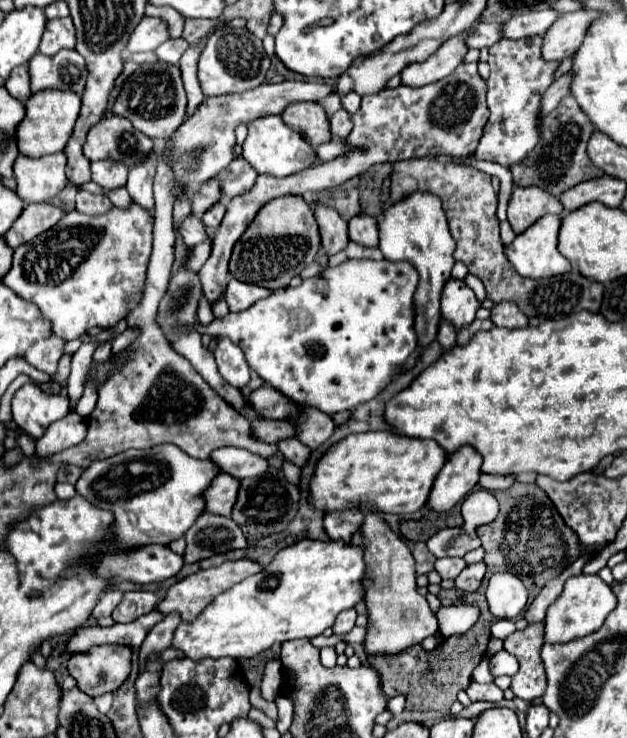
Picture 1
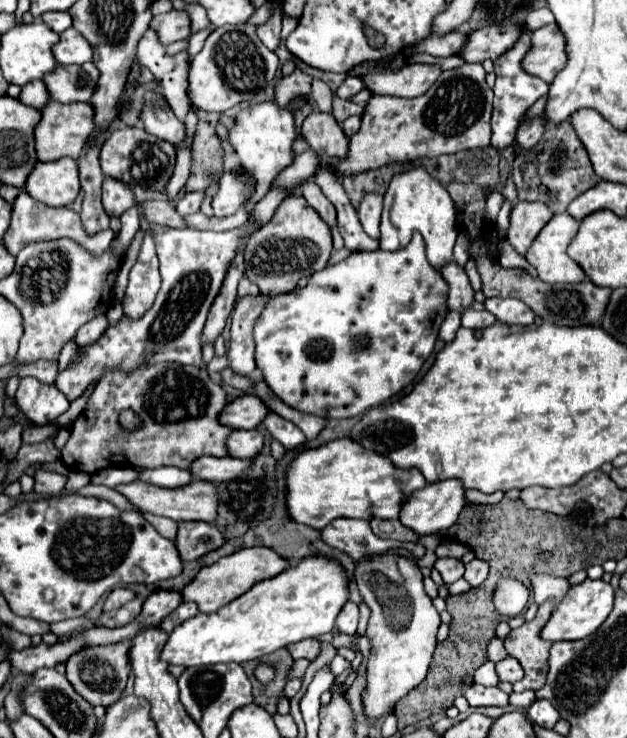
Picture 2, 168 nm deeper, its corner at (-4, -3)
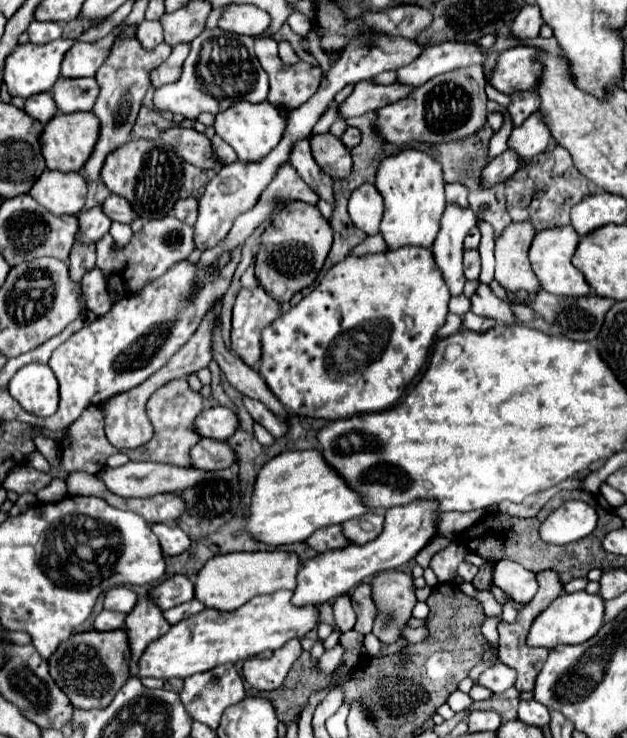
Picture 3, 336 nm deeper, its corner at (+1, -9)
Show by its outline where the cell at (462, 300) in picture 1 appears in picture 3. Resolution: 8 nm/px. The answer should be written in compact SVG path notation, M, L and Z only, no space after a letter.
M447 203L441 215L441 229L431 247L437 265L443 271L443 279L451 291L451 295L463 293L463 239L475 227L477 217L469 207L461 207L457 203Z

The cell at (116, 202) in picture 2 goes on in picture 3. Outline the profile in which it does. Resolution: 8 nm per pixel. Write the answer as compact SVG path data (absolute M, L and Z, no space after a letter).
M91 207L91 209L83 209L79 215L79 241L83 245L89 243L97 243L111 227L109 217L101 211L101 207Z

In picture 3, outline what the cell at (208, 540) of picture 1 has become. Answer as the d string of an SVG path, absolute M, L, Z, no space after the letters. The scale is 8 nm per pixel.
M155 523L151 525L151 531L157 535L161 551L165 555L179 555L191 547L191 539L173 523Z

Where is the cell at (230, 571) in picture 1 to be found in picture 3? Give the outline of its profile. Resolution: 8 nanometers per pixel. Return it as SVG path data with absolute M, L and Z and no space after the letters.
M243 551L213 557L197 573L195 597L205 605L221 611L233 611L261 593L273 593L279 589L295 589L299 571L299 557L287 551Z

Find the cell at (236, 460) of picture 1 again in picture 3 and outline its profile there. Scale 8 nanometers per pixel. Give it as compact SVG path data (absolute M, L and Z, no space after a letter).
M129 461L123 467L111 469L105 467L97 473L97 477L107 485L109 491L113 491L115 495L121 497L151 497L157 493L181 493L185 487L193 487L193 483L199 483L203 479L205 471L195 469L195 467L173 467L173 465L165 465L165 463L137 463L137 461Z

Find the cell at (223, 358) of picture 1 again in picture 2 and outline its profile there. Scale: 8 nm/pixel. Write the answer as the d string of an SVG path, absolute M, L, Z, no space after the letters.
M264 295L246 297L234 305L228 359L230 359L230 369L238 375L250 375L256 369L252 327L254 327L254 321L260 317L264 305L266 305Z

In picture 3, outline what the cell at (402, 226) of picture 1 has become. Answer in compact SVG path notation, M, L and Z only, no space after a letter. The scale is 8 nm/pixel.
M403 149L397 155L385 157L379 163L375 187L385 199L385 213L381 221L381 235L389 249L405 245L431 247L439 231L439 219L445 209L443 171L431 155L417 149Z

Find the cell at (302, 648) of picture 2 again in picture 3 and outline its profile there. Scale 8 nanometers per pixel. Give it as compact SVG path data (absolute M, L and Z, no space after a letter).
M289 639L285 647L275 651L269 659L259 657L247 659L243 663L243 677L257 691L273 691L285 681L291 665L299 655L301 655L299 639Z

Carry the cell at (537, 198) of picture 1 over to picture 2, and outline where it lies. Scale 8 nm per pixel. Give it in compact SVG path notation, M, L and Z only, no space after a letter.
M518 201L510 213L508 241L516 247L520 255L532 245L540 229L552 219L552 209L542 201Z

